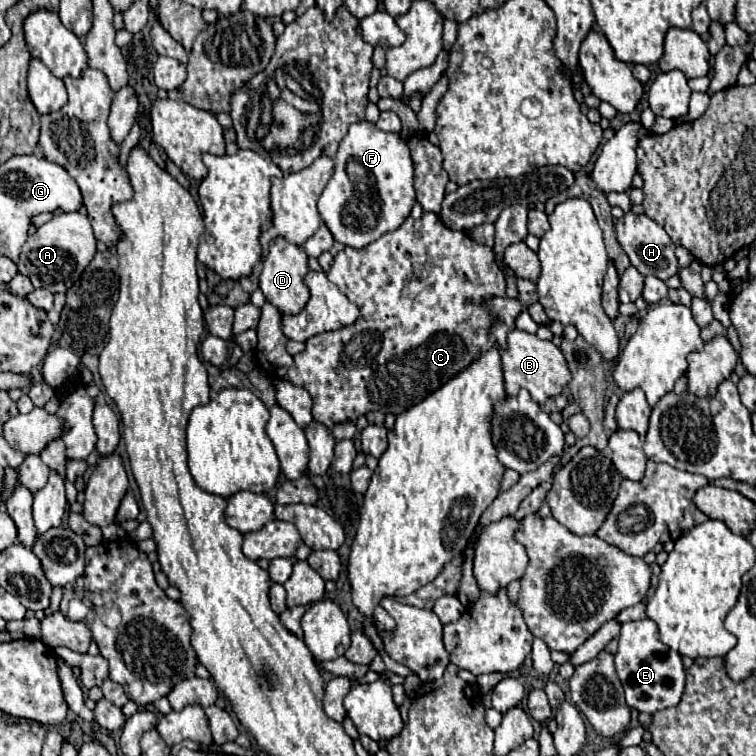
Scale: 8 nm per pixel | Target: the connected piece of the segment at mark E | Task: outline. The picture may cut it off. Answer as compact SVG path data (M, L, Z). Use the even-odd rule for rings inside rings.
M650 618L622 624L618 634L616 672L624 686L626 704L638 712L648 712L648 714L676 706L678 700L682 698L686 684L686 672L680 654L660 642L658 626Z

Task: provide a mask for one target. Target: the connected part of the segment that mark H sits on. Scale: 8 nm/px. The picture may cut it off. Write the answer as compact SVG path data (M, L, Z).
M628 212L624 214L624 218L620 218L616 222L616 232L618 232L618 242L624 248L624 252L630 258L630 264L642 274L654 274L660 280L668 280L670 276L674 276L678 272L678 260L674 256L674 242L670 240L670 236L666 234L666 230L662 226L658 226L652 218L648 218L646 214L634 214Z

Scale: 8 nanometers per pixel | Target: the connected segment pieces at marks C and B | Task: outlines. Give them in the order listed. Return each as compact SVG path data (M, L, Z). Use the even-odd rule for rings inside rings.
M424 212L418 220L406 218L398 230L382 234L362 250L344 248L334 258L328 280L360 308L360 318L352 326L306 340L306 350L294 356L294 364L286 374L288 382L310 392L312 416L328 428L370 410L398 416L466 370L482 352L494 346L490 330L496 316L488 302L496 296L506 296L506 280L494 262L492 248L474 242L464 232L446 228L434 212Z
M512 330L508 334L506 346L498 348L502 356L502 370L504 370L504 386L508 396L516 396L520 388L526 388L532 394L532 400L540 406L550 398L564 390L564 386L570 382L570 370L566 366L566 360L558 346L554 346L548 340L540 340L536 334L524 332L524 330Z

